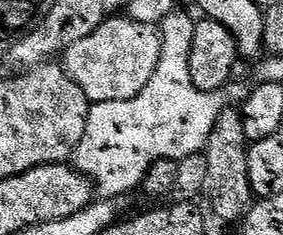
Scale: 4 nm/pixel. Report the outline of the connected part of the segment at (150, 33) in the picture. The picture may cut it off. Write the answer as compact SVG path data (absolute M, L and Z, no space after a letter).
M111 17L103 21L96 30L88 33L84 41L76 41L64 52L64 70L70 75L70 79L84 91L91 104L107 103L108 101L124 101L141 93L152 81L153 71L160 61L160 45L162 44L162 32L152 24L142 24L129 17Z

